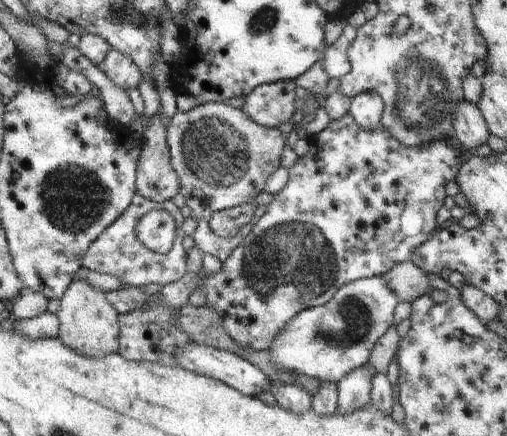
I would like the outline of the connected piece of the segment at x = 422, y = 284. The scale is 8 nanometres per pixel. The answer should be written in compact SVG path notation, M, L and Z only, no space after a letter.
M412 261L399 263L380 277L383 282L385 280L400 302L411 304L432 290L429 274Z

